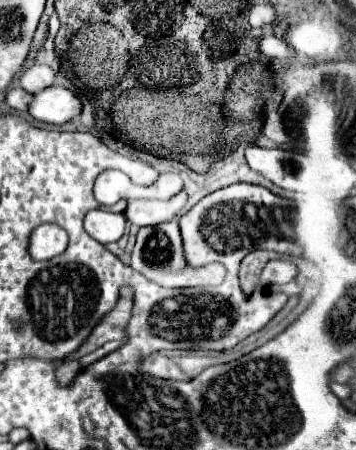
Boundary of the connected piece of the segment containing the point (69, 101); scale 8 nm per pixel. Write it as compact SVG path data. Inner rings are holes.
M53 85L33 95L29 113L37 121L61 125L81 113L81 101L69 89Z

